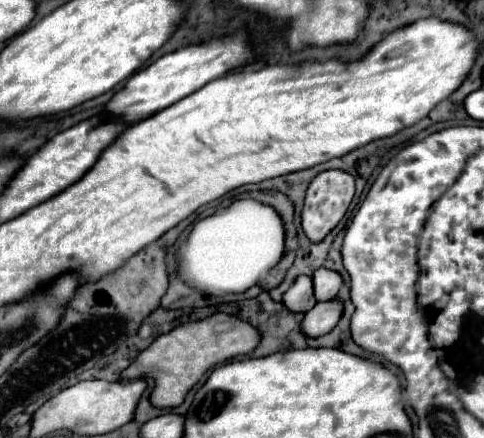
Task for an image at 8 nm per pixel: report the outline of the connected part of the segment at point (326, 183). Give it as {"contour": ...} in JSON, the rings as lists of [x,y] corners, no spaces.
{"contour":[[[326,170],[320,172],[308,186],[304,210],[302,210],[302,228],[312,242],[320,242],[346,214],[354,198],[354,178],[344,170]]]}

